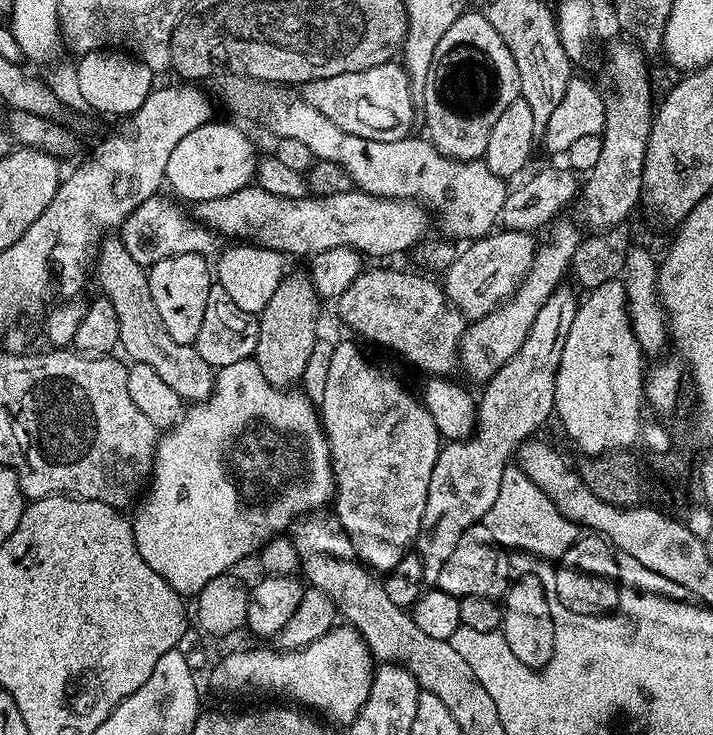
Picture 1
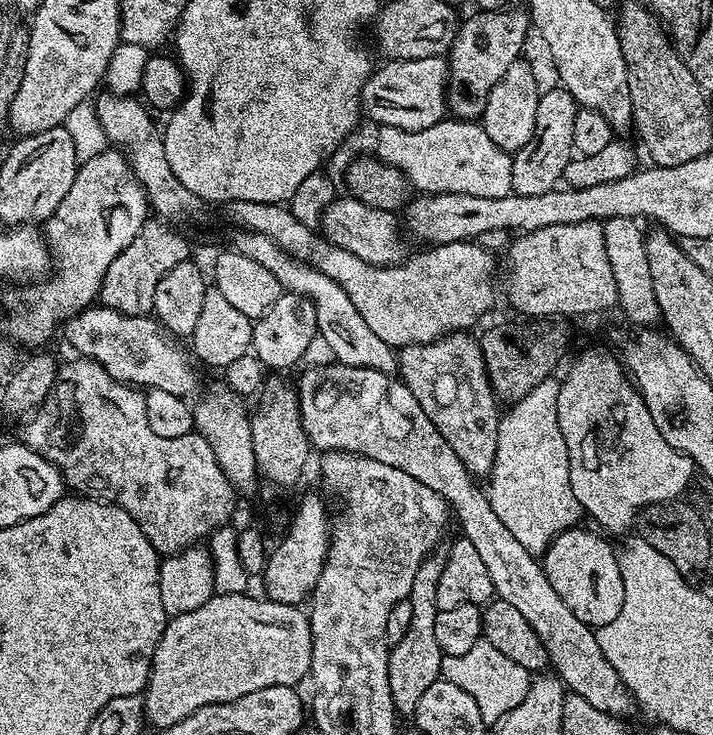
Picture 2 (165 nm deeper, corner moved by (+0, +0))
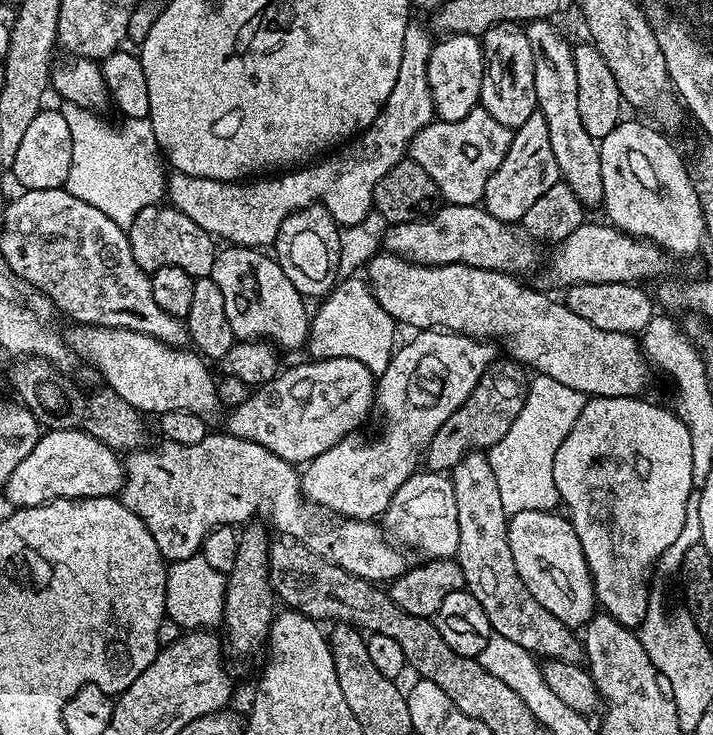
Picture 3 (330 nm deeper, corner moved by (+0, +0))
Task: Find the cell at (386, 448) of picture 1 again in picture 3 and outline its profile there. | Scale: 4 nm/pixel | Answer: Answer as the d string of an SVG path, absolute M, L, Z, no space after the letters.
M417 470L412 473L398 494L390 498L382 517L382 527L397 545L413 548L424 558L452 558L458 550L458 502L454 502L454 486L443 472Z

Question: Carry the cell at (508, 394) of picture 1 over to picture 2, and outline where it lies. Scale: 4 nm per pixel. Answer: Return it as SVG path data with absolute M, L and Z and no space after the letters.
M436 550L428 555L418 566L418 574L414 574L414 586L410 586L408 601L410 602L410 626L398 643L391 645L388 654L388 682L393 706L397 713L415 713L422 694L435 680L441 679L438 638L434 635L436 621L436 599L438 598L438 582L442 579L442 570L446 566L446 555Z

